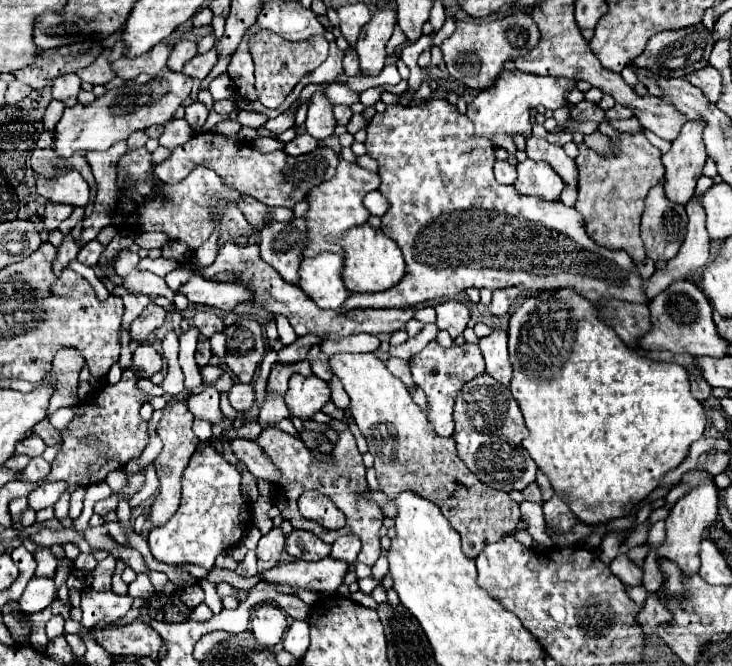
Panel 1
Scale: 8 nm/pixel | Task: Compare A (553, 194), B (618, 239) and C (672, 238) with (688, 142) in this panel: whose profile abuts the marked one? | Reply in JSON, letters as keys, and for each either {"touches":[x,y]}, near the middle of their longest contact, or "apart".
{"A":"apart","B":{"touches":[663,166]},"C":{"touches":[668,197]}}

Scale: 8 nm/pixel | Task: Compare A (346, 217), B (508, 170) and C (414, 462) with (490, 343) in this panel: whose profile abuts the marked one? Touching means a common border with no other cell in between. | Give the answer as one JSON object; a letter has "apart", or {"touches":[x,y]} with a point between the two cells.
{"A":"apart","B":"apart","C":"apart"}

